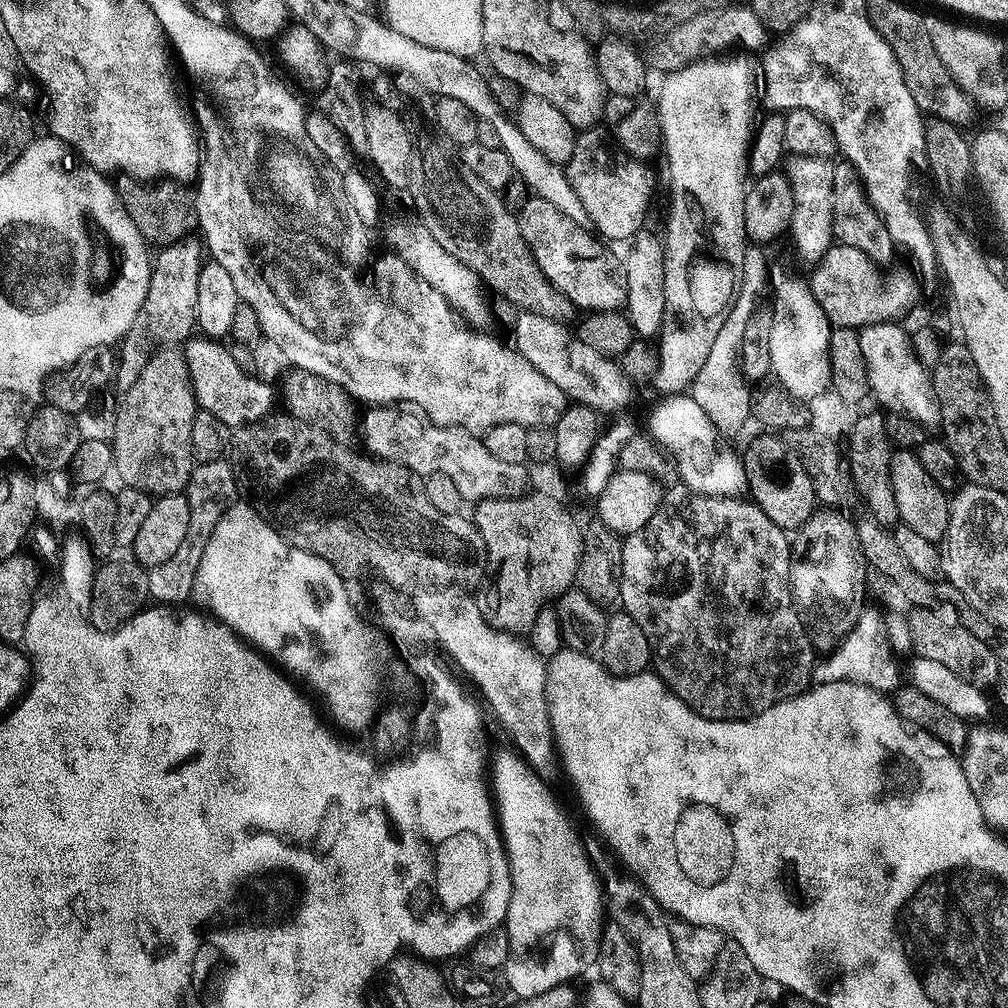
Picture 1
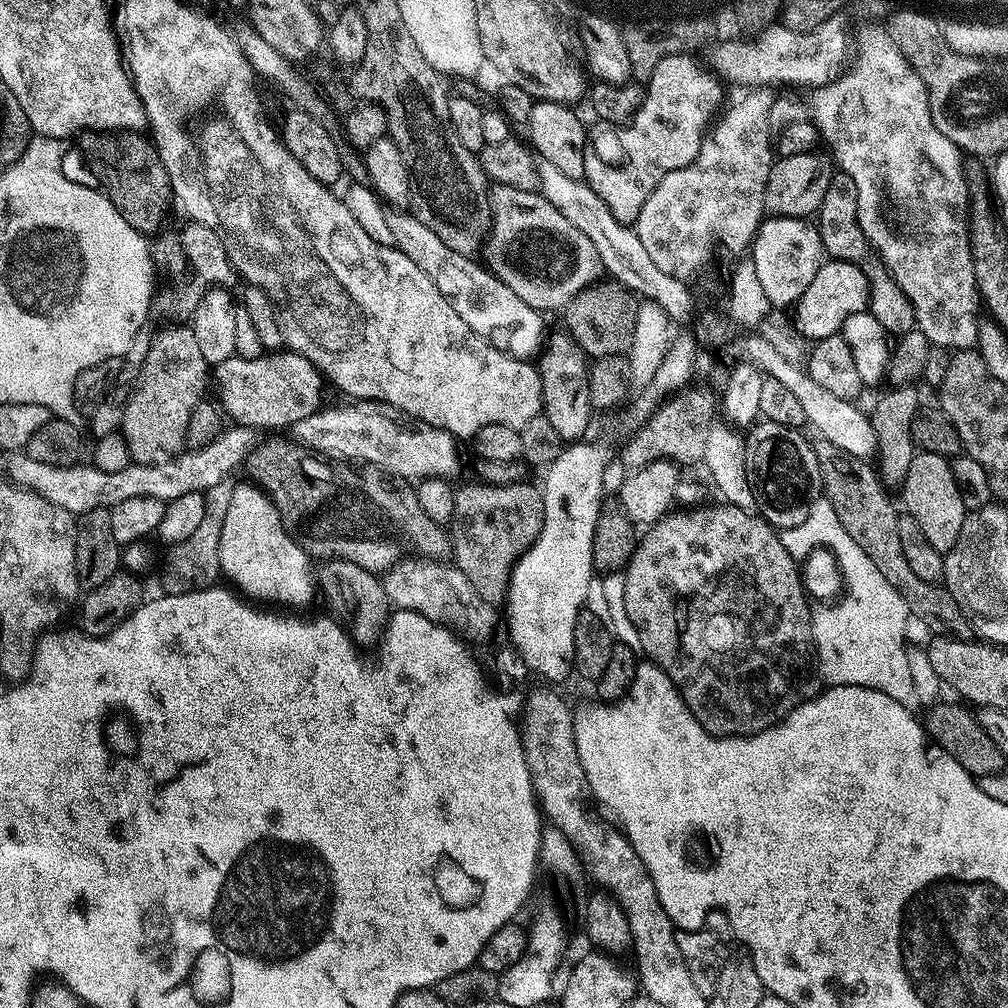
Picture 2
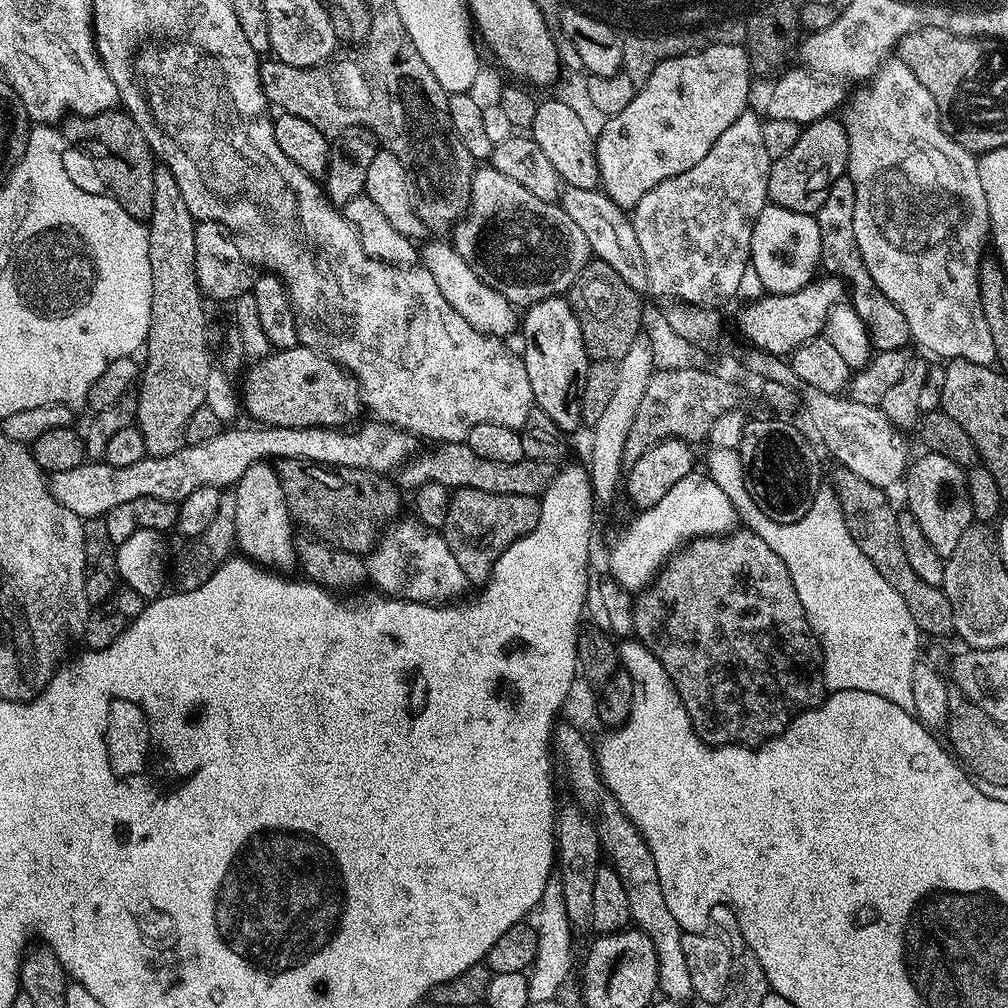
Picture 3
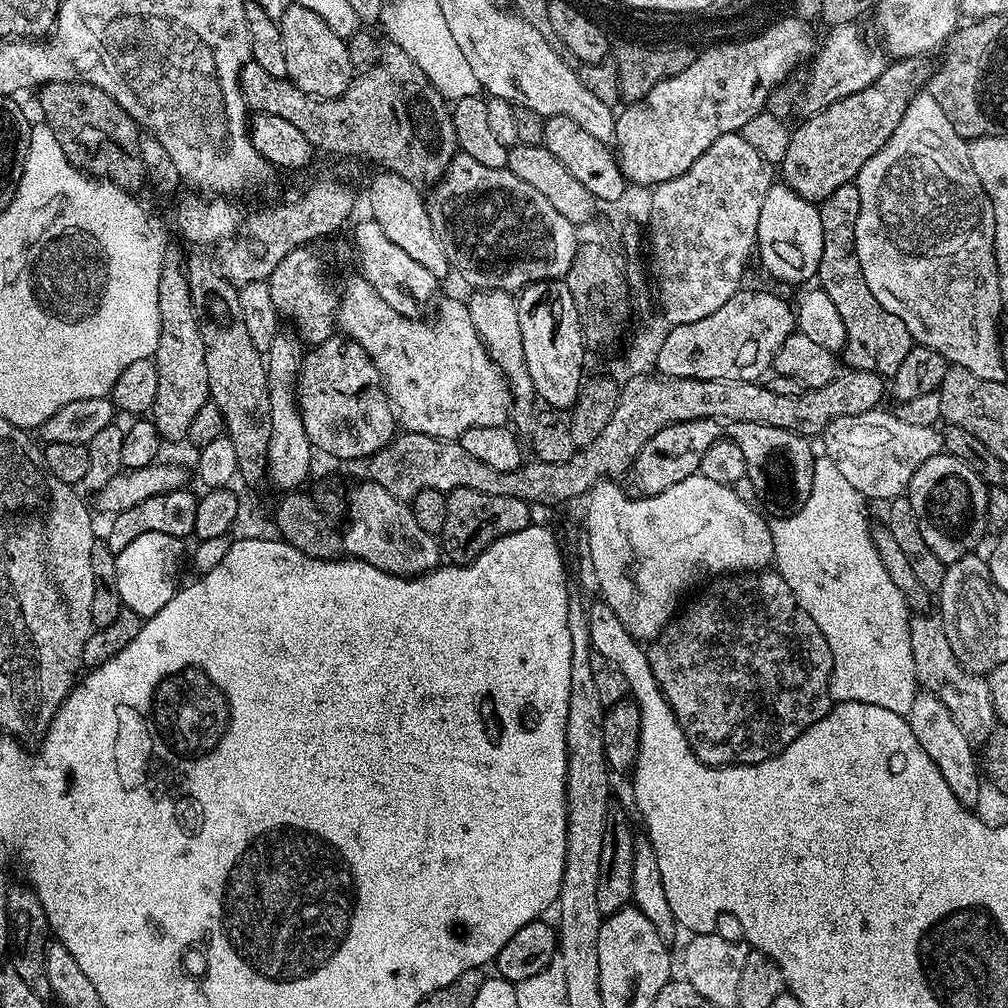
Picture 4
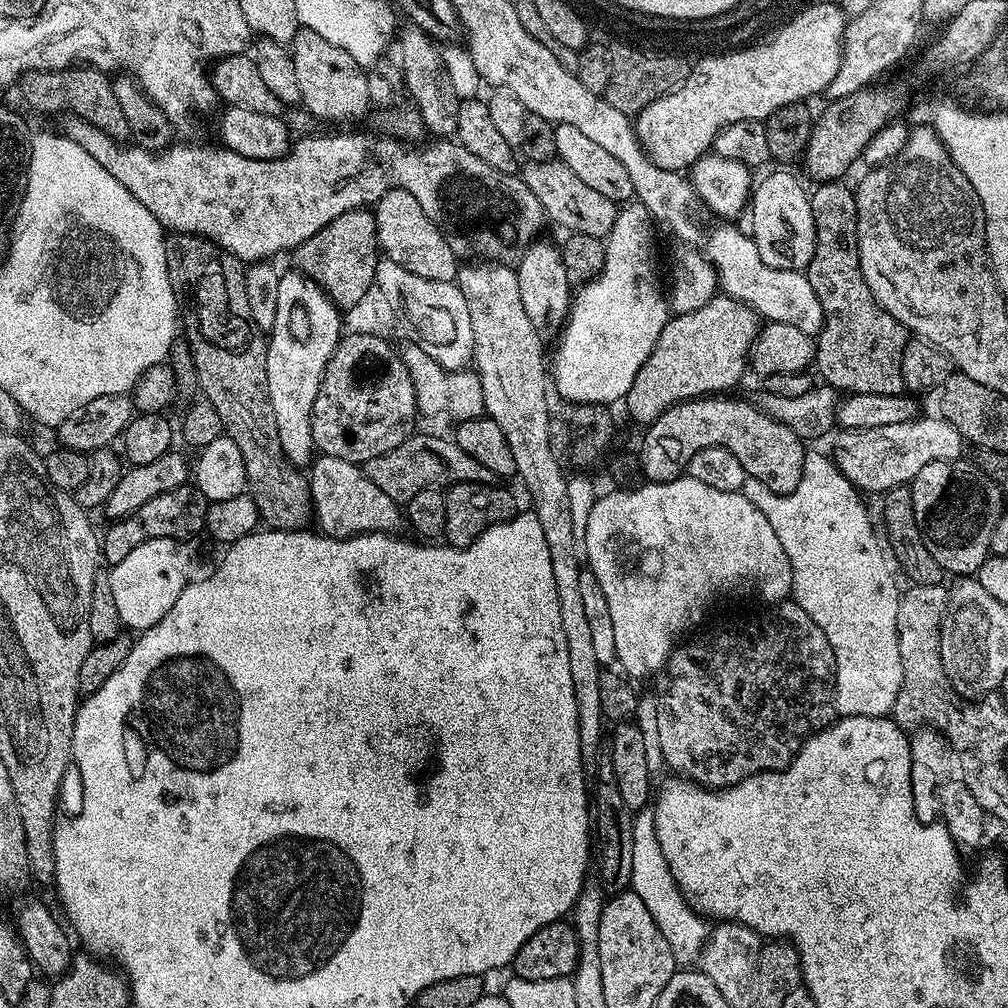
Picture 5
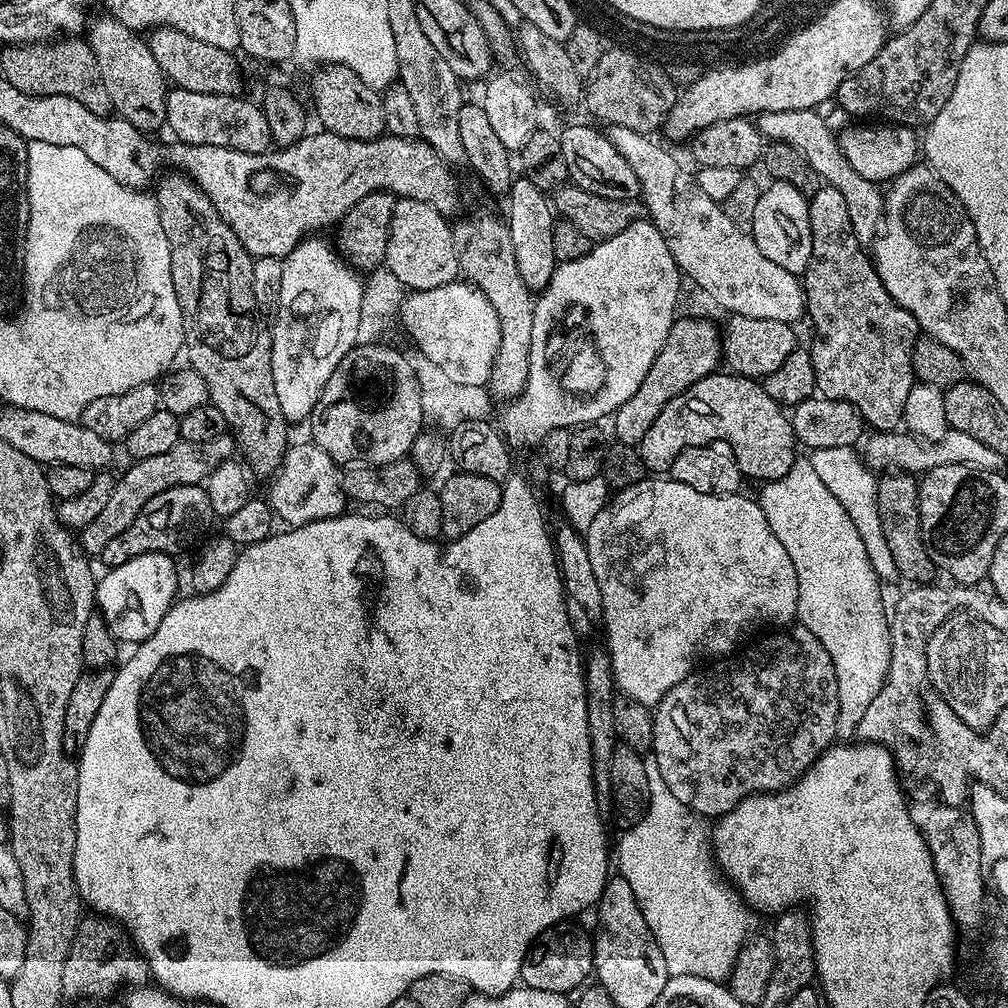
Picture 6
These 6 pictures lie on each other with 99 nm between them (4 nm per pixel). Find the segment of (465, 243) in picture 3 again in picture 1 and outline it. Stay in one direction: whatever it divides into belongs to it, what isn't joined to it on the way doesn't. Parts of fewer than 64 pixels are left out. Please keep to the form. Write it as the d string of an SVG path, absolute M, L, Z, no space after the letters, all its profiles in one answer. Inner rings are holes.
M529 195L529 200L518 208L518 219L520 221L520 234L524 239L529 251L532 252L532 259L542 270L542 274L549 283L561 292L572 305L580 310L597 310L611 308L619 309L625 303L626 293L622 283L621 273L618 271L618 260L615 260L606 249L605 245L588 228L583 228L577 222L562 214L557 207L542 198Z

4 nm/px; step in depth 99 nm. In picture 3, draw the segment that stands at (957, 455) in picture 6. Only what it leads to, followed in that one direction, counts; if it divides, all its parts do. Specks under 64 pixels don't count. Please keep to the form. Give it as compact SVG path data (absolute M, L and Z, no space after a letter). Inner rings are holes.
M807 387L802 392L802 404L806 412L808 408L817 430L824 435L824 444L829 454L837 459L841 467L854 471L866 482L885 490L903 479L908 465L908 448L900 437L903 435L898 434L879 407L866 406L840 394L831 396L822 390Z

